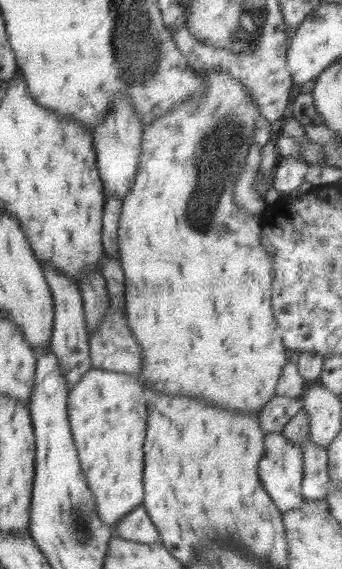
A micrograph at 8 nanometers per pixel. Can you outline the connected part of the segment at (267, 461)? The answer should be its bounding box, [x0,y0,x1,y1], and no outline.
[258,432,305,513]

